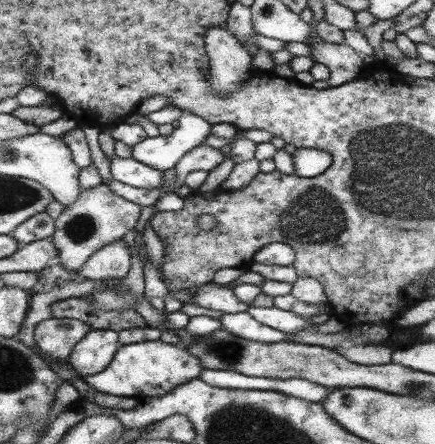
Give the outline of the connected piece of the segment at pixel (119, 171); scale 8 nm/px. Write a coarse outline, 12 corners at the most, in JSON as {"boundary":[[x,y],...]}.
{"boundary":[[132,158],[109,160],[111,179],[164,189],[163,172]]}

